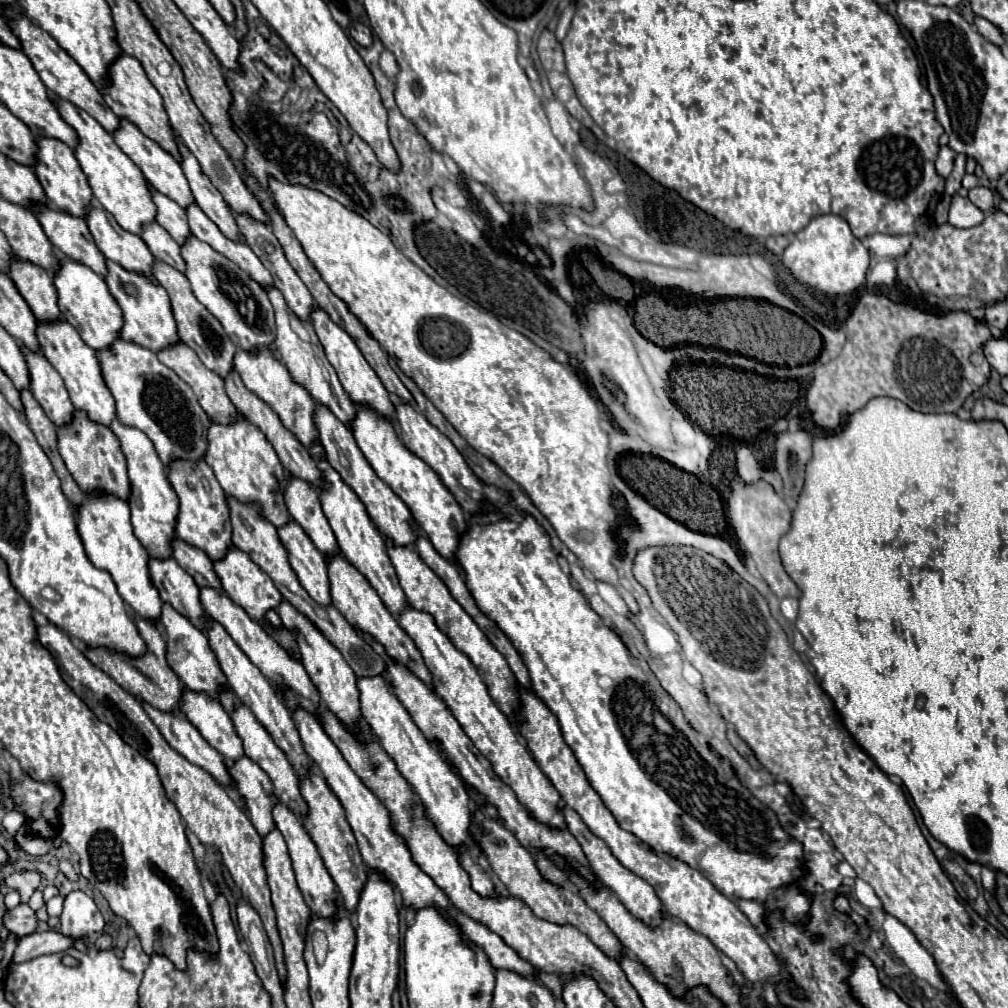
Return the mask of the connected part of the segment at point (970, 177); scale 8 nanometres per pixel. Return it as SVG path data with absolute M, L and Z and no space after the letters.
M966 174L962 180L962 187L970 190L976 186L986 186L991 187L993 189L993 183L989 181L989 179L985 179L983 177L977 177L974 174Z

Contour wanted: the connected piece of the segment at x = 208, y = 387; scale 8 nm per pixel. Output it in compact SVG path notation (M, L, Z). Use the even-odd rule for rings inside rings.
M177 341L177 343L173 343L173 345L169 345L169 347L161 349L161 351L157 351L157 357L159 357L159 361L161 361L163 365L167 365L169 369L173 369L173 371L195 391L195 395L197 395L197 399L199 399L203 411L205 411L211 419L215 419L217 423L229 423L235 415L241 415L241 413L233 407L233 403L229 401L229 397L227 397L227 393L225 393L225 389L223 389L223 379L221 379L217 373L209 371L209 369L201 363L201 359L197 359L197 353L195 353L191 347L185 347L185 343Z

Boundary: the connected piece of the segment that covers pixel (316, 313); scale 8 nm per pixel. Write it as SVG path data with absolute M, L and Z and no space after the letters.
M315 307L315 309L311 311L311 323L313 323L313 327L315 327L315 333L317 333L321 345L325 347L325 353L327 353L329 363L331 363L331 365L335 367L335 371L337 371L339 381L341 381L343 389L347 391L347 395L349 395L357 405L367 403L369 407L373 407L373 409L379 411L381 415L393 419L393 411L395 411L393 401L391 401L387 389L383 387L383 383L379 381L377 373L369 367L369 363L367 363L365 357L361 355L361 351L359 351L357 343L353 341L353 337L351 337L343 327L339 327L337 323L333 323L333 321L329 319L329 315L325 315L325 311L321 311L321 307Z

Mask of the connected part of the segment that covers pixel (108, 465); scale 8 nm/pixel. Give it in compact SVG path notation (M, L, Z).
M75 411L69 423L57 425L57 447L59 453L81 487L83 493L91 489L103 489L105 493L113 493L121 499L129 497L129 479L127 479L127 465L125 465L125 455L121 453L119 441L113 435L113 431L101 423L93 423L85 411Z

